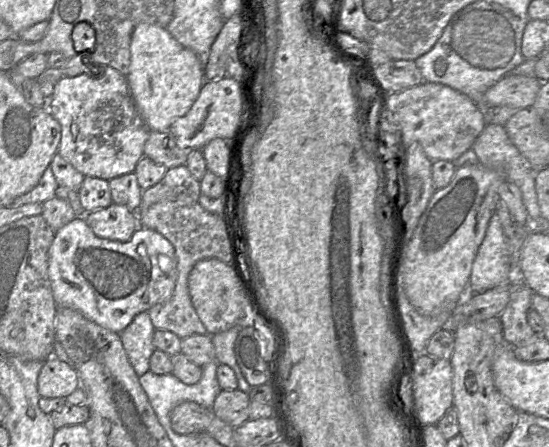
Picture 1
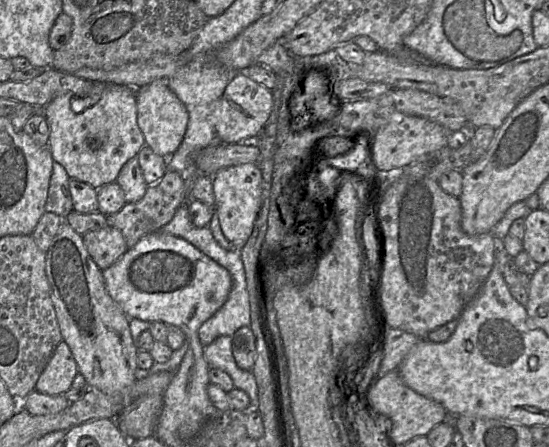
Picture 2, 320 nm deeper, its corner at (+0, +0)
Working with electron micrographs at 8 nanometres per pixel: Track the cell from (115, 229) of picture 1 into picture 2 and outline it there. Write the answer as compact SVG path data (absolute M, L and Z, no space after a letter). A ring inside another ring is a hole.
M109 224L84 234L83 242L92 260L102 271L120 259L128 249L122 232Z

